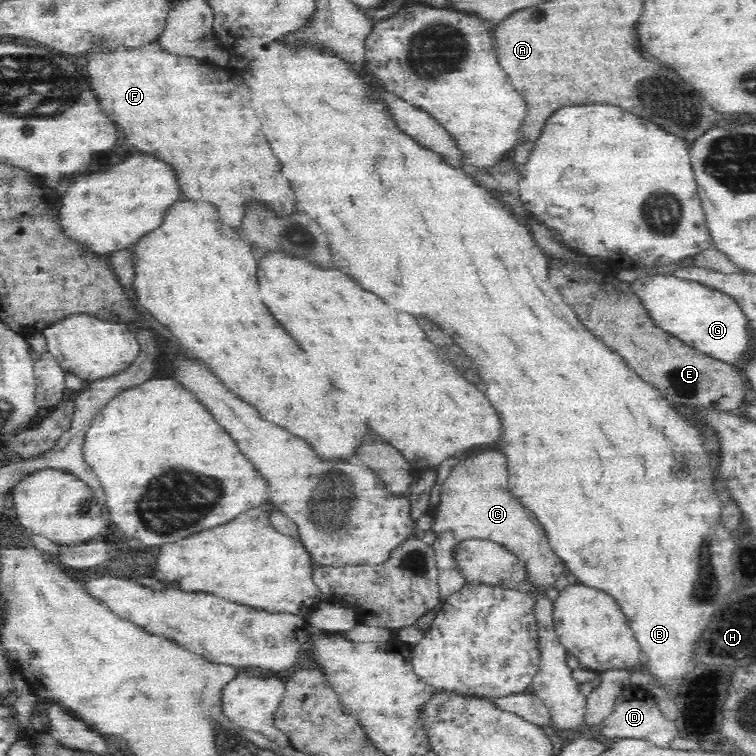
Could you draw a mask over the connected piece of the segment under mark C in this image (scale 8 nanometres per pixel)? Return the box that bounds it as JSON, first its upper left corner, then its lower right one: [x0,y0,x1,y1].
[414,450,566,631]

